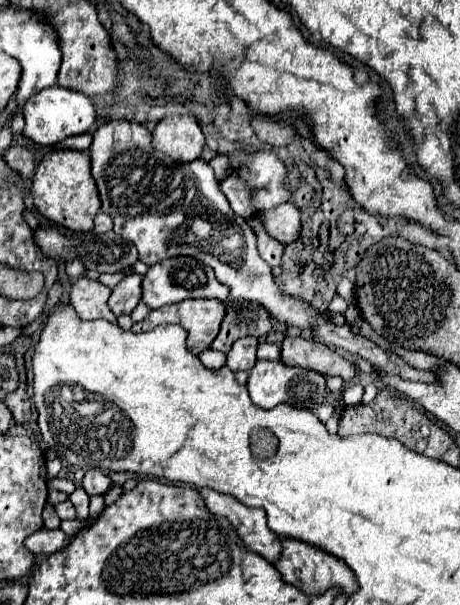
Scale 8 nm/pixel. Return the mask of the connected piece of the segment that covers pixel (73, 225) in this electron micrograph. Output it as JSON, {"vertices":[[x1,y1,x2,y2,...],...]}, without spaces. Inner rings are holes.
{"vertices":[[54,149,44,155,40,161,34,183,32,183,32,197,36,211,70,231,88,233,92,231,92,221,100,211,100,197,96,183,90,175,90,157,84,151,76,149]]}

